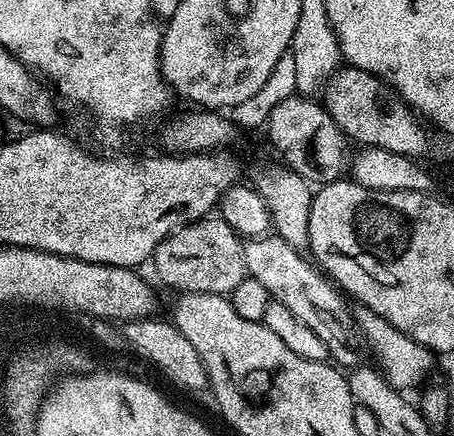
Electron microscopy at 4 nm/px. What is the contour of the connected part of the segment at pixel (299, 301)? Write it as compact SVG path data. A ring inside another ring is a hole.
M275 235L254 237L245 240L243 247L245 274L258 279L258 283L266 287L271 300L290 308L326 344L329 358L337 366L351 369L358 365L360 358L354 347L356 328L353 312L337 286L301 250L290 247L286 239Z

